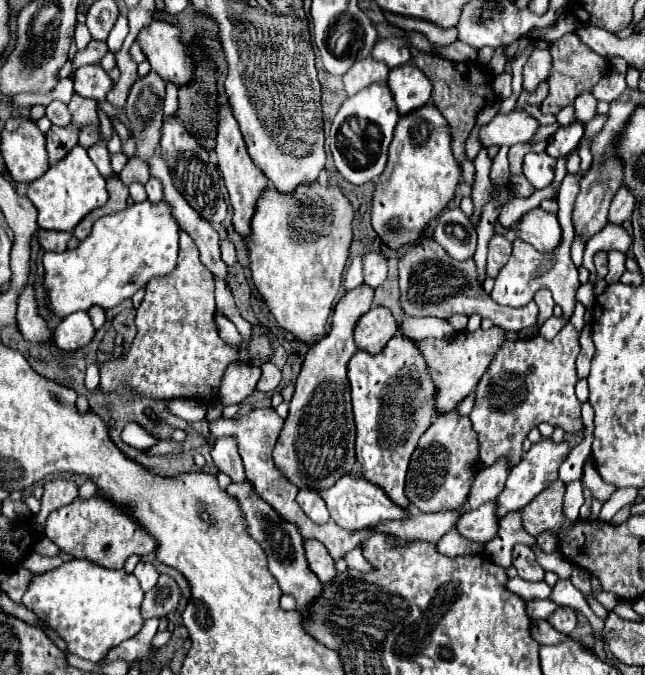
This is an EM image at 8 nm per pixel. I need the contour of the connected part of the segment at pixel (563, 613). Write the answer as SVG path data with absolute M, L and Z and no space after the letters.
M559 606L549 618L547 622L561 634L571 634L577 626L577 618L575 618L575 610L569 606Z

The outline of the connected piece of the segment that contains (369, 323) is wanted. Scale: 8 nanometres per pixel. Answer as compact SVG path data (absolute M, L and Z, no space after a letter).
M371 308L365 316L355 326L355 344L361 350L367 350L371 354L379 354L385 344L395 336L397 332L397 322L393 314L383 308Z

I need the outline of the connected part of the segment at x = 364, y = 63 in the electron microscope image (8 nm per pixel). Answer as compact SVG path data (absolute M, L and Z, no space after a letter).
M375 58L357 60L349 68L349 72L343 76L345 90L347 90L349 96L353 96L353 94L357 94L359 90L363 90L363 88L367 88L371 84L387 84L387 74L389 74L387 64L383 64L383 62L375 60Z

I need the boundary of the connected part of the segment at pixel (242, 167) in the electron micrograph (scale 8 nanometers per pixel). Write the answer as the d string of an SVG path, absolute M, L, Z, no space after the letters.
M219 106L219 124L217 124L217 146L215 146L215 154L217 154L217 168L221 170L221 176L225 180L227 192L229 192L229 200L231 200L231 208L233 208L233 226L241 236L247 236L249 232L249 222L251 222L251 212L255 212L255 200L261 196L261 192L267 188L267 178L263 172L259 172L259 168L253 164L251 156L247 154L245 148L245 140L239 132L237 120L231 114L229 106Z

